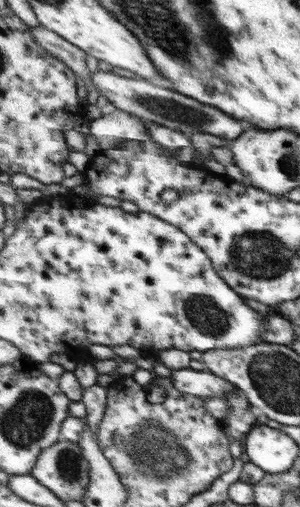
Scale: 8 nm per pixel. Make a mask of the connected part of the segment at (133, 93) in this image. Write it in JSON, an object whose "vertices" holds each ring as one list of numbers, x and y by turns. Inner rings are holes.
{"vertices":[[97,71,91,74,91,81,99,94,105,96,115,108,137,115,144,122,154,122,179,130,189,137,194,133,205,132,233,142,245,131,242,126,244,122,232,118,222,110,141,77,124,78,112,72]]}

